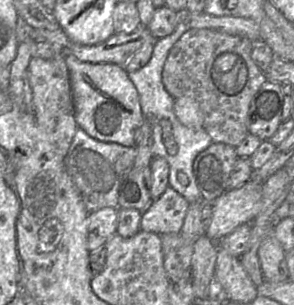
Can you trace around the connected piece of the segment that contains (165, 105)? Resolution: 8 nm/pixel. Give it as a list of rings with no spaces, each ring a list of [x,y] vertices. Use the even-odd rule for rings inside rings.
[[[179,22],[175,30],[168,36],[156,41],[149,62],[137,71],[129,73],[129,77],[135,85],[144,119],[152,127],[154,139],[152,154],[154,157],[162,157],[169,164],[169,186],[181,194],[189,203],[203,201],[193,172],[193,163],[197,155],[208,148],[213,140],[204,128],[194,128],[182,124],[174,113],[174,100],[165,89],[162,81],[162,72],[165,61],[172,46],[190,29],[184,22]]]

